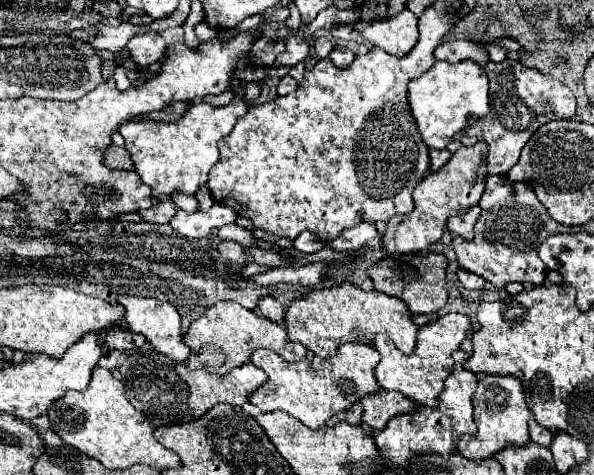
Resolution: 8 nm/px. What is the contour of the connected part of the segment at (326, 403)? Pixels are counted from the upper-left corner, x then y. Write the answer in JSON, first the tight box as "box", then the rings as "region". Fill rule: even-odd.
{"box":[250,345,380,429],"region":[[[340,345],[334,357],[322,359],[314,353],[308,353],[298,363],[288,363],[268,349],[258,349],[252,355],[252,363],[266,371],[268,381],[266,385],[262,385],[262,389],[256,389],[250,395],[250,403],[256,405],[262,413],[276,409],[286,411],[310,429],[318,429],[330,417],[352,407],[362,397],[376,395],[380,391],[374,375],[378,361],[380,353],[372,345]]]}

